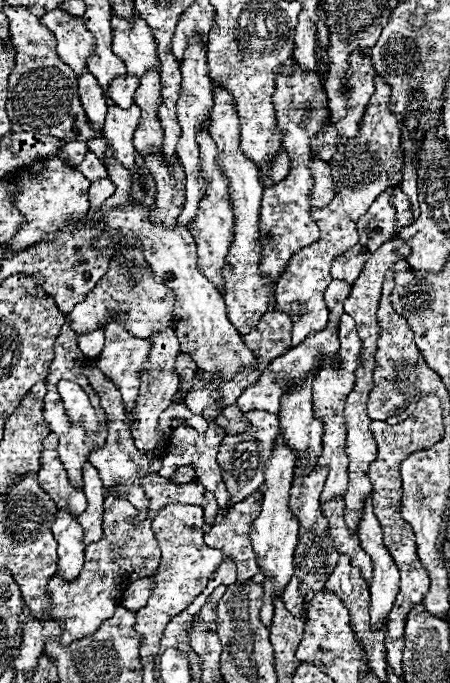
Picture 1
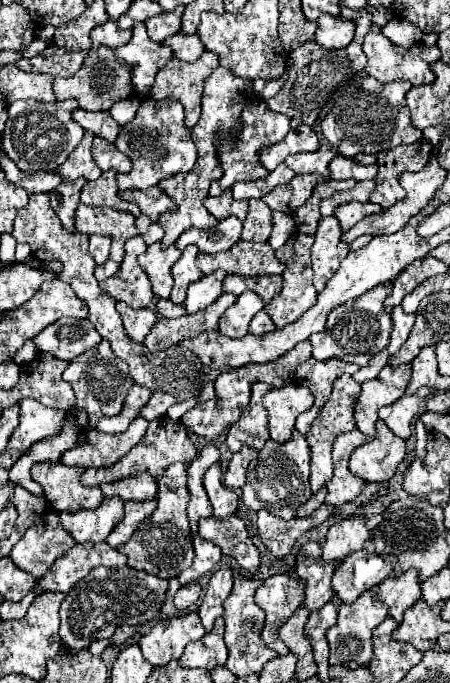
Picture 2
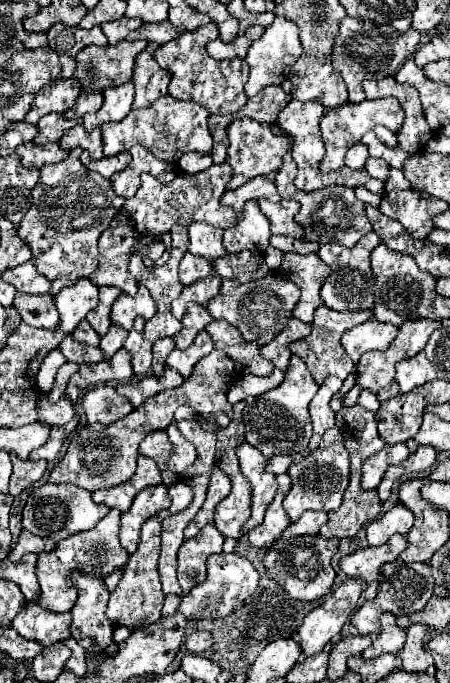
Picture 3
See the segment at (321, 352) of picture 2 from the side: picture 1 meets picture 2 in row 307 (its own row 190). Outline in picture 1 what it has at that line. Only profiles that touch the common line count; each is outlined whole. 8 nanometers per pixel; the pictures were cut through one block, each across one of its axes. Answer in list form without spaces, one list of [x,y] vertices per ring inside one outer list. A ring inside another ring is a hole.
[[[376,76],[374,86],[376,92],[372,94],[366,114],[362,118],[360,136],[350,138],[348,144],[340,146],[338,148],[340,152],[336,152],[330,160],[332,176],[338,186],[336,198],[326,208],[312,208],[312,218],[320,228],[320,240],[296,252],[288,262],[286,272],[280,276],[280,282],[276,284],[276,298],[278,298],[276,310],[292,318],[292,340],[288,348],[306,342],[310,332],[320,332],[326,328],[328,306],[324,302],[324,290],[332,280],[330,264],[348,248],[352,248],[352,244],[358,242],[358,232],[356,232],[358,218],[368,212],[368,208],[386,188],[398,186],[402,182],[400,170],[404,166],[404,160],[400,148],[400,126],[398,126],[398,118],[388,108],[390,86],[380,76]],[[292,302],[298,302],[304,312],[294,314],[290,308]]]

